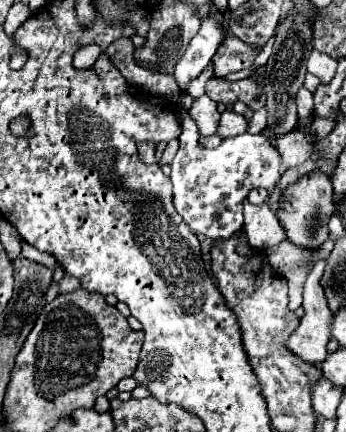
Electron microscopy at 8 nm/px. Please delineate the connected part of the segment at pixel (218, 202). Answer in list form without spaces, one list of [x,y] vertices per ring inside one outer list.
[[[180,107],[176,117],[180,117],[178,123],[182,127],[182,135],[178,137],[180,149],[172,161],[170,173],[174,187],[174,207],[194,233],[204,235],[216,235],[216,229],[220,227],[218,217],[226,217],[228,237],[242,229],[242,201],[248,197],[248,193],[256,187],[276,187],[282,175],[282,159],[272,141],[262,133],[242,133],[238,137],[224,139],[216,149],[204,149],[198,143],[200,131],[190,113]]]

